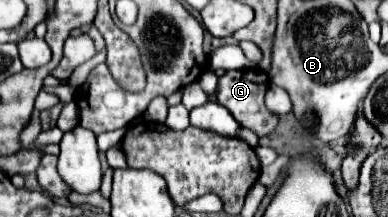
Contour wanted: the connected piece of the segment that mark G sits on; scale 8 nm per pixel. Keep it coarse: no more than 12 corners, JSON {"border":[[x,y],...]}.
{"border":[[261,68],[227,70],[217,102],[267,136],[279,114],[265,108],[269,76]]}

